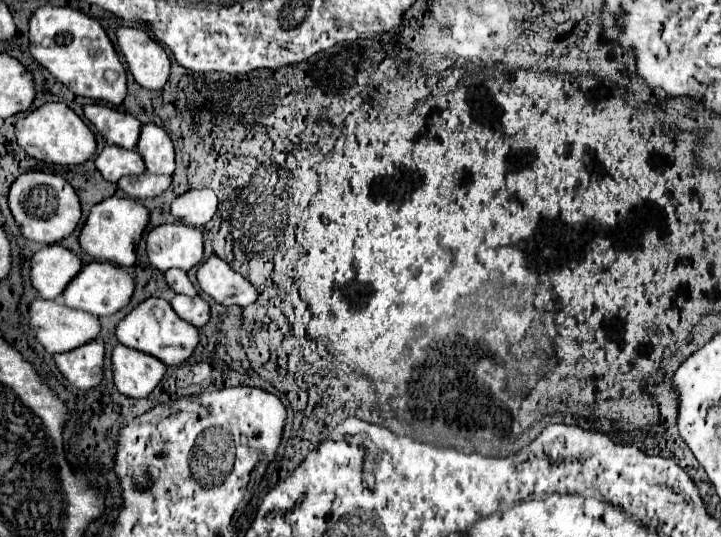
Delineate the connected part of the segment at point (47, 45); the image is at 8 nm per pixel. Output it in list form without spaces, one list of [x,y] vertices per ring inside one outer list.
[[[42,6],[30,18],[30,54],[74,94],[120,106],[126,96],[126,70],[98,20],[74,8]]]

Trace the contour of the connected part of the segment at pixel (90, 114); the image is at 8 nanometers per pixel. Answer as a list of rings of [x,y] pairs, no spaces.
[[[88,104],[84,106],[84,116],[110,144],[132,150],[140,138],[140,122],[130,114],[122,114],[102,104]]]

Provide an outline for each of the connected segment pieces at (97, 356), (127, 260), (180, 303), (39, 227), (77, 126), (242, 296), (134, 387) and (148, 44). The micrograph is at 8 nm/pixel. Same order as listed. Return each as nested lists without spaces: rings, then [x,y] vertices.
[[[96,338],[86,342],[70,352],[62,352],[54,356],[54,362],[62,376],[80,390],[90,390],[102,380],[102,364],[104,364],[104,342]]]
[[[118,196],[106,198],[100,204],[92,206],[78,236],[80,248],[92,258],[112,262],[116,266],[132,266],[136,260],[134,246],[138,244],[148,220],[150,220],[150,212],[140,202],[130,198],[118,198]]]
[[[176,294],[176,296],[170,300],[170,306],[174,308],[174,312],[176,312],[182,320],[190,322],[190,324],[196,326],[196,328],[204,326],[204,324],[208,322],[208,318],[210,318],[210,308],[208,308],[206,300],[202,300],[200,296],[188,298],[188,296]]]
[[[40,170],[24,172],[12,182],[8,194],[8,208],[16,224],[20,226],[22,236],[40,244],[60,242],[70,232],[74,232],[76,224],[82,218],[80,202],[74,188],[62,176],[52,172],[40,172]]]
[[[46,102],[40,108],[28,112],[14,126],[16,142],[34,158],[48,164],[82,164],[96,152],[96,138],[92,130],[80,120],[80,116],[64,102]]]
[[[210,256],[206,262],[202,262],[196,278],[200,288],[222,306],[236,304],[244,308],[258,298],[254,286],[218,256]]]
[[[116,344],[112,350],[112,372],[114,384],[124,396],[146,398],[162,380],[166,364],[150,354]]]
[[[120,26],[116,38],[134,80],[142,88],[160,90],[170,76],[170,60],[164,48],[144,30],[130,26]]]

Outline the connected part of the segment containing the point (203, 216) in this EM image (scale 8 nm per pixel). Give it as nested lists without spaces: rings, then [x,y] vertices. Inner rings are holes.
[[[188,190],[182,196],[178,196],[170,210],[172,216],[178,218],[182,224],[192,224],[192,226],[204,226],[216,212],[218,198],[212,190]]]

